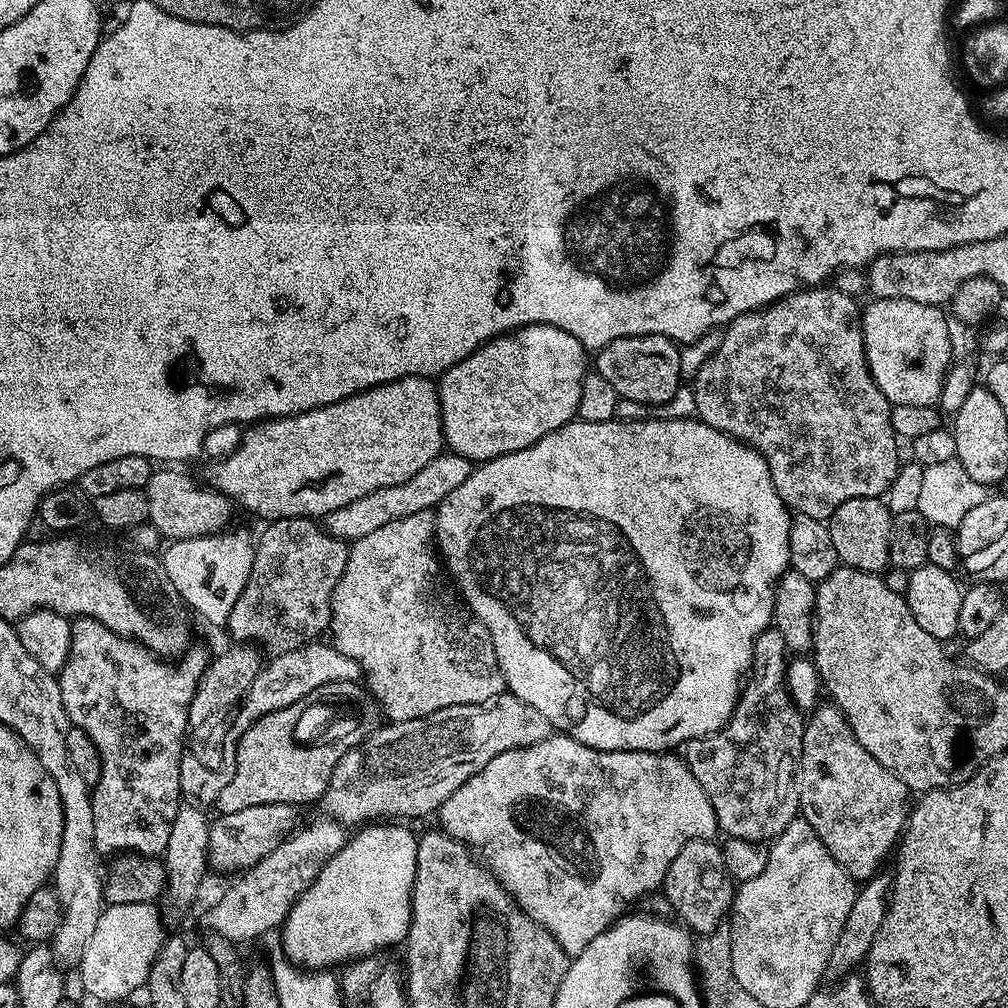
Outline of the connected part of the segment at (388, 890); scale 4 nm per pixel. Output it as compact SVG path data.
M372 822L361 827L357 836L349 835L342 850L322 866L314 882L294 902L284 918L283 955L298 968L305 970L332 970L365 956L383 953L383 948L403 945L408 938L412 921L412 887L416 869L417 833L403 828L400 822Z

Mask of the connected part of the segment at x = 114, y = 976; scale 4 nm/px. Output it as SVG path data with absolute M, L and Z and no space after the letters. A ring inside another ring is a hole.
M155 903L146 904L108 904L98 918L98 926L94 926L94 934L90 942L86 942L86 950L78 965L78 983L85 993L89 992L96 1000L105 1000L112 1004L115 1000L124 1000L136 991L143 989L148 982L152 963L163 947L166 939L164 924L160 921L160 912Z

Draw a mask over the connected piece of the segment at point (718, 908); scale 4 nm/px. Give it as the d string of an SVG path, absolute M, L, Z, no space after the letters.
M712 840L686 842L686 846L678 850L678 858L670 862L670 870L664 879L662 891L666 898L670 898L673 913L677 917L680 915L679 919L693 933L715 932L731 913L734 899L734 881L724 865L721 845Z

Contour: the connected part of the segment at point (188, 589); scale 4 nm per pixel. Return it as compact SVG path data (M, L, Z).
M232 531L199 536L193 540L174 540L167 545L168 549L163 549L162 563L170 582L174 582L174 590L181 601L208 624L227 625L230 610L234 610L234 602L238 602L238 594L242 594L246 586L246 578L250 578L256 553L253 537Z

